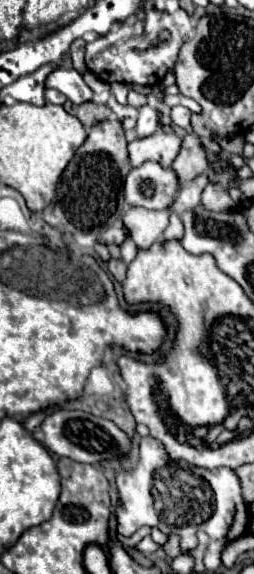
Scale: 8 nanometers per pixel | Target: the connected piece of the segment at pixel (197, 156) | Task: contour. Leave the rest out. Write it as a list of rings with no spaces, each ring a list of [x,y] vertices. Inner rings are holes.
[[[187,134],[183,138],[183,146],[181,146],[181,152],[179,156],[175,158],[175,162],[171,164],[173,172],[177,172],[177,178],[181,180],[181,188],[193,180],[195,176],[203,174],[207,170],[207,154],[199,142],[199,136],[197,134]]]

